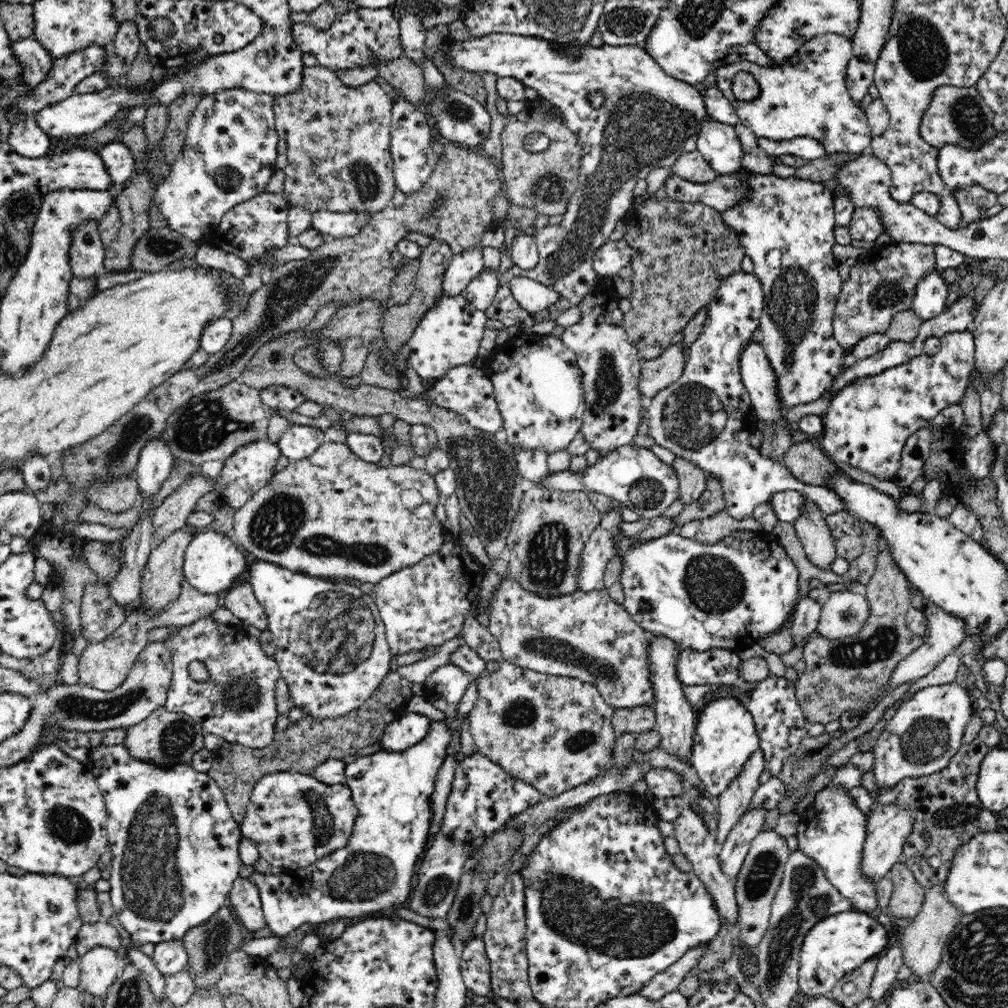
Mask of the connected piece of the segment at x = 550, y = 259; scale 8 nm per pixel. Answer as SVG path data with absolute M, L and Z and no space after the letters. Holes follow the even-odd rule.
M492 33L484 35L483 37L470 39L469 41L462 43L453 41L453 43L450 43L449 45L443 45L443 50L446 51L446 54L450 56L450 60L452 60L456 66L460 66L460 68L463 68L468 72L478 73L480 76L484 72L492 72L492 74L496 74L498 77L516 78L516 80L524 84L526 88L534 89L536 93L541 95L545 101L554 104L561 111L563 121L572 131L572 133L574 133L574 135L578 135L578 139L580 139L580 143L582 143L582 160L580 160L578 188L576 188L576 192L572 193L572 196L568 201L568 210L566 210L566 214L563 215L564 220L562 220L558 226L552 226L552 224L549 224L536 232L534 237L536 244L538 245L538 264L536 264L534 268L530 268L530 270L524 270L523 268L520 268L518 265L514 264L506 272L502 273L499 278L498 292L496 293L495 300L492 301L492 304L485 310L485 315L488 319L500 321L503 327L510 328L510 326L516 326L521 328L523 331L530 331L530 328L534 326L534 324L556 320L561 313L568 310L568 308L572 308L574 304L580 303L581 300L584 300L586 296L588 296L594 284L597 283L596 279L598 276L596 271L594 271L594 267L592 266L592 255L594 255L594 252L596 252L596 250L598 250L602 244L609 241L608 238L610 238L610 233L612 230L614 230L614 228L616 228L617 222L619 220L624 220L627 212L630 210L630 208L632 208L636 197L633 191L636 188L637 180L640 180L640 178L646 178L646 176L648 176L648 174L650 174L650 172L652 172L652 170L655 168L664 168L666 164L674 164L675 160L680 156L697 150L697 139L700 132L700 126L702 126L703 121L706 121L711 117L706 113L706 108L703 104L702 89L697 86L686 84L682 80L677 80L676 77L667 76L667 74L663 72L662 67L660 67L660 65L658 65L658 63L656 63L656 61L654 61L654 59L652 59L652 57L650 57L646 51L644 51L644 48L639 45L614 47L602 44L602 46L592 46L589 42L586 42L586 44L568 44L568 46L565 46L565 44L552 44L549 40L542 38L541 36ZM597 89L606 94L606 102L604 102L604 106L602 106L600 110L594 110L592 106L588 105L588 100L586 100L588 93L596 92ZM516 276L536 280L536 282L540 282L544 286L554 289L554 291L558 292L558 300L556 300L554 304L550 304L550 306L547 306L544 308L544 310L537 313L522 310L520 305L518 305L518 302L516 302L516 299L514 299L514 296L512 296L512 291L510 291L511 278Z

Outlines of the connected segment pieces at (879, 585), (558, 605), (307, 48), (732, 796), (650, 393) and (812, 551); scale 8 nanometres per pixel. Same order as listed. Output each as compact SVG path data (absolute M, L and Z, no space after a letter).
M881 546L880 550L876 572L861 588L870 609L864 627L856 635L840 639L816 636L802 648L805 668L797 674L795 696L808 725L826 725L839 720L848 711L858 710L860 716L866 716L886 698L896 665L927 639L908 629L907 610L912 607L913 598L910 584L895 564L888 547Z
M507 570L506 577L501 578L499 590L485 607L489 621L487 630L498 640L504 661L536 672L584 681L594 686L604 701L615 709L653 707L655 693L650 683L646 655L650 634L636 624L624 605L613 602L607 592L602 590L585 594L575 591L572 595L546 598L522 588Z
M392 7L350 9L338 13L336 20L326 30L320 30L309 22L297 22L290 26L290 35L294 45L302 54L316 57L319 65L336 68L352 68L352 66L370 65L370 56L375 60L394 60L402 57L402 44L398 37L399 17L394 14Z
M758 749L744 763L742 772L734 779L728 788L718 797L718 819L715 842L720 851L740 817L748 810L750 800L758 788L758 778L764 772L764 753Z
M676 343L668 346L657 358L644 360L639 378L641 395L650 400L663 388L676 382L688 361L689 350L681 343Z
M807 499L792 525L809 562L819 570L827 570L837 555L834 539L822 513L816 503Z

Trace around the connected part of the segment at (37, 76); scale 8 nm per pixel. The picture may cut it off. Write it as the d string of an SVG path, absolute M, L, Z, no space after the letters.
M33 37L11 40L10 49L22 67L19 75L19 84L31 88L40 85L50 73L53 60L42 43Z

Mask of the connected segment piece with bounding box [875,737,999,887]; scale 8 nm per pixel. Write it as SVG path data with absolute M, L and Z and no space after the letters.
M978 737L962 745L946 768L928 776L902 778L894 786L886 786L875 794L877 804L910 804L915 823L904 847L904 856L907 858L905 865L923 887L945 882L956 851L974 836L984 832L999 832L996 823L998 815L982 805L976 792L980 762L988 754L989 748Z

